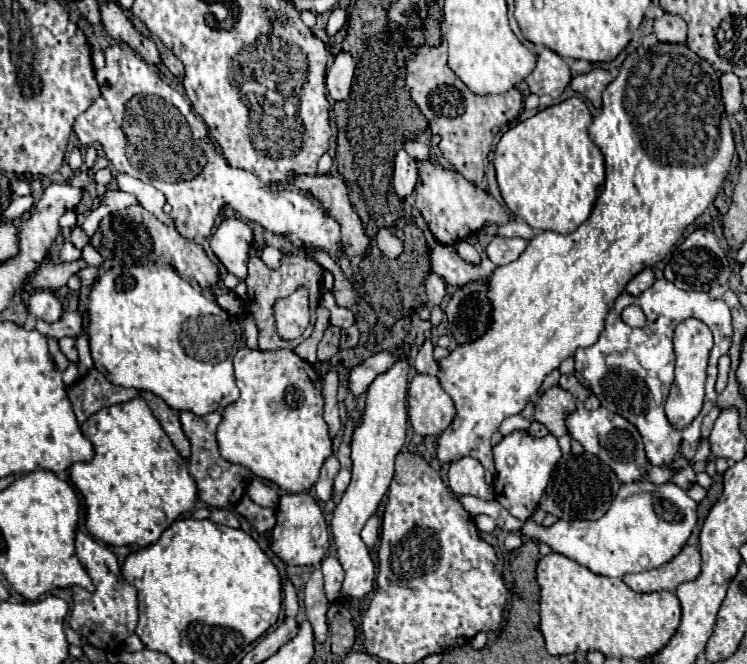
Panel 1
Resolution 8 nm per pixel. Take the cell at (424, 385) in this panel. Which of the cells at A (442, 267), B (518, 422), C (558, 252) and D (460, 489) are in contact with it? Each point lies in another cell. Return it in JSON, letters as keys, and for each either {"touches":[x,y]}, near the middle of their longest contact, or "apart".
{"A":"apart","B":"apart","C":{"touches":[452,401]},"D":"apart"}

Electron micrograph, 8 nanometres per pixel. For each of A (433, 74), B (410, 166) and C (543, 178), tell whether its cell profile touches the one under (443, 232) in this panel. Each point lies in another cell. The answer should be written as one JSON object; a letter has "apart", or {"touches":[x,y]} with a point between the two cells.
{"A":{"touches":[466,179]},"B":{"touches":[417,177]},"C":{"touches":[507,210]}}

